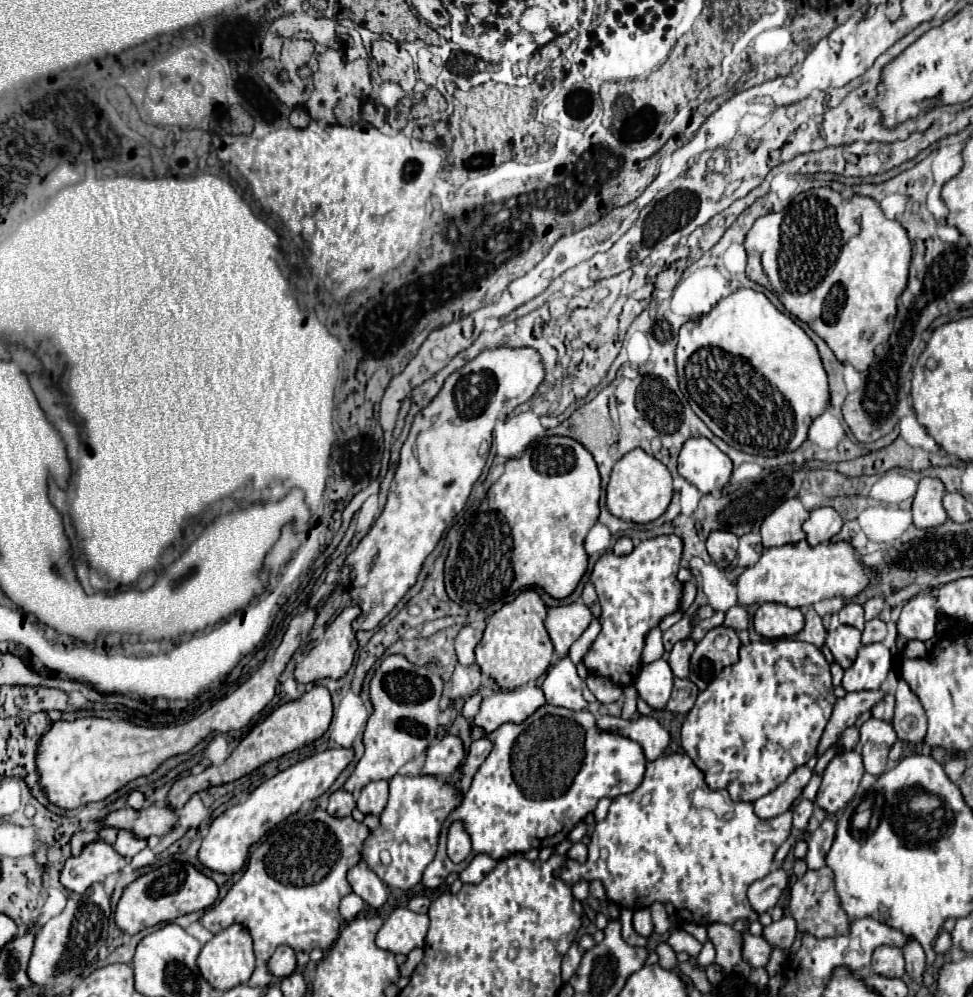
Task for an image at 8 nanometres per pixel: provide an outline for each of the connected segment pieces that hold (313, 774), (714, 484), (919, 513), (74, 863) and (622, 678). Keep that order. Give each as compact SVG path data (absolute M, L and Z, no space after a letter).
M334 748L334 750L324 750L320 754L314 754L310 758L304 758L296 762L294 766L278 772L274 778L262 782L246 802L236 804L222 812L212 824L210 832L206 834L198 858L200 862L216 872L222 874L234 874L238 872L248 856L248 848L258 842L272 826L294 814L306 800L314 800L322 796L338 778L338 774L352 762L354 750L352 748Z
M688 438L678 456L678 474L708 494L728 484L732 460L708 438Z
M922 478L918 484L918 492L912 504L914 524L916 528L936 528L948 520L948 514L942 506L942 498L946 488L936 478Z
M96 840L82 848L78 856L70 856L62 870L60 882L66 890L82 894L94 882L104 882L110 874L120 872L126 860L106 842Z
M674 534L642 540L628 556L602 554L590 576L602 604L602 630L584 656L584 664L590 672L610 676L618 686L628 686L636 680L642 666L640 654L646 634L658 626L664 616L678 610L682 598L682 584L676 578L680 556L682 540Z

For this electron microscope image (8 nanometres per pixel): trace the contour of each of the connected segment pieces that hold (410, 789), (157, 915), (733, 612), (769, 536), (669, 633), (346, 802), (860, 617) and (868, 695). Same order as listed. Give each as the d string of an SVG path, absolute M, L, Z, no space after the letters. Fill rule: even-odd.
M400 774L394 776L390 780L388 804L386 804L384 812L380 814L380 826L376 830L372 830L370 836L366 838L364 848L362 848L362 858L382 878L384 884L388 884L392 888L402 888L402 890L408 890L408 888L416 886L420 882L426 866L434 860L442 822L460 804L460 800L462 800L462 794L458 794L454 786L444 784L434 776L412 776L412 778L400 776Z
M170 860L168 864L154 868L152 872L136 878L130 886L126 886L116 906L114 918L122 932L136 934L142 928L174 920L188 912L210 908L216 902L216 898L218 898L218 886L214 880L210 880L206 874L196 870L190 862Z
M742 606L730 608L730 610L726 612L724 626L734 628L734 630L744 630L744 628L748 628L748 612L746 612L746 608L742 608Z
M798 498L786 500L762 522L760 528L762 546L772 548L772 546L784 546L804 540L806 534L802 530L802 524L806 522L808 516L810 516L808 510L802 506Z
M684 616L678 624L674 624L672 628L668 628L664 632L664 648L666 648L666 652L670 652L676 642L680 642L680 640L684 640L688 636L690 636L690 618Z
M338 790L334 794L330 794L330 800L328 800L328 812L332 816L350 816L352 808L354 808L354 800L352 800L352 794L350 792L344 792L344 790Z
M856 602L846 604L846 606L838 612L838 616L840 616L840 622L842 622L842 624L850 624L850 626L854 626L854 628L858 628L858 630L864 628L864 608L862 608L860 604L856 604Z
M874 690L874 692L848 692L844 698L836 700L834 704L834 712L832 718L822 734L822 740L818 744L818 756L822 756L830 746L834 746L838 742L838 738L842 736L842 732L850 726L854 726L854 722L858 720L858 716L866 710L870 710L876 702L880 702L884 696L882 690Z

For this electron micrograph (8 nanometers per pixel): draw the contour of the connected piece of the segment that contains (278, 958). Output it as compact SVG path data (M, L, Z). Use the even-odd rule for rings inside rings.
M280 946L268 960L268 968L276 978L286 978L296 970L296 952L290 946Z

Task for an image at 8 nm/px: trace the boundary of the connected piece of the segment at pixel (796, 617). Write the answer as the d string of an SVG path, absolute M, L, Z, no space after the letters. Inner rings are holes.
M762 604L754 614L754 628L764 638L786 638L802 630L804 616L784 604Z

